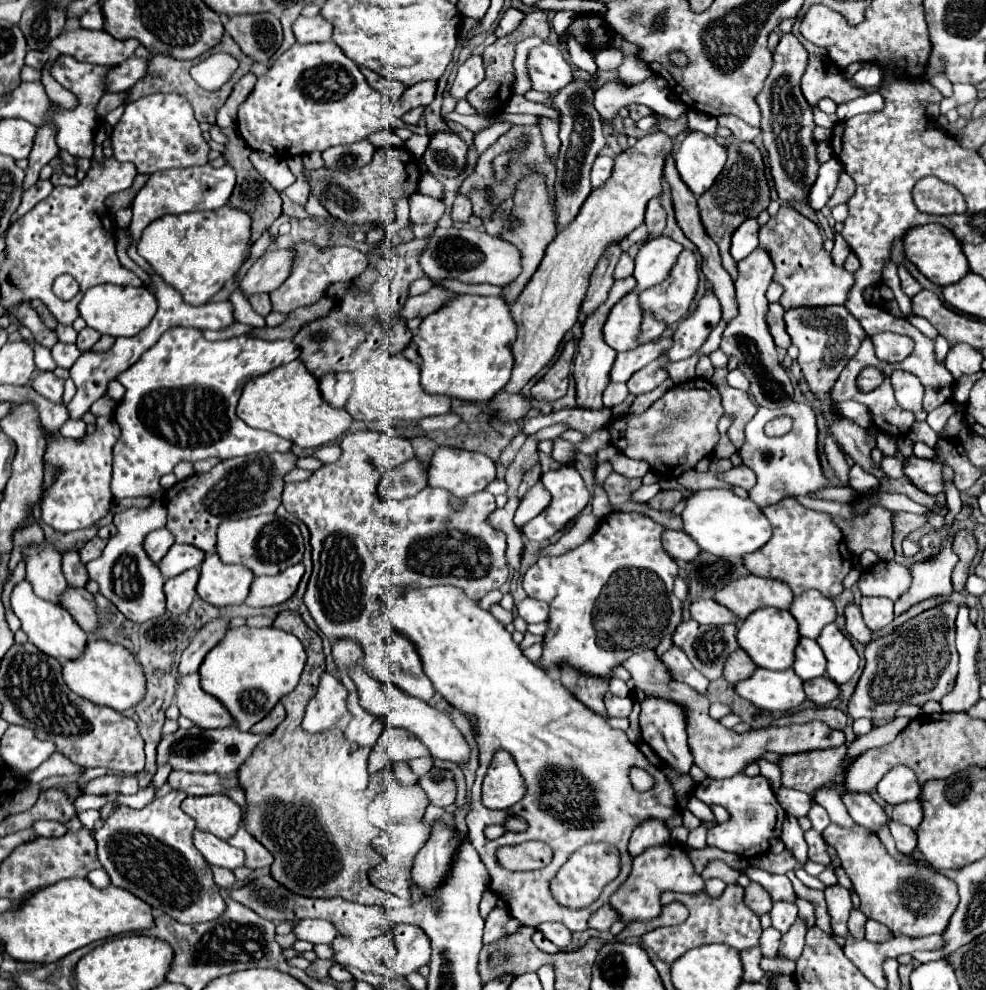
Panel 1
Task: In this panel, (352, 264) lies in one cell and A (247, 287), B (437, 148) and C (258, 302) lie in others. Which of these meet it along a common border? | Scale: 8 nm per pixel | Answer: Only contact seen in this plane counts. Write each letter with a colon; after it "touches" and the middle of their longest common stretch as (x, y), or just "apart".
A: touches (287, 273)
B: apart
C: touches (270, 301)

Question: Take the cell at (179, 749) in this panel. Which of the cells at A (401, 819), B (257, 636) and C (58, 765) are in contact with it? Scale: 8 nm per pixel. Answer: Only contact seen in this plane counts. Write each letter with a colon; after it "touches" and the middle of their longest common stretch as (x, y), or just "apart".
A: touches (248, 756)
B: touches (239, 729)
C: apart

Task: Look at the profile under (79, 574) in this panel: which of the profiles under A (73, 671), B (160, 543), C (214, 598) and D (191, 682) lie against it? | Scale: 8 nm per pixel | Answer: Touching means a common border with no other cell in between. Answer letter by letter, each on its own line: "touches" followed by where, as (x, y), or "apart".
A: apart
B: apart
C: apart
D: apart

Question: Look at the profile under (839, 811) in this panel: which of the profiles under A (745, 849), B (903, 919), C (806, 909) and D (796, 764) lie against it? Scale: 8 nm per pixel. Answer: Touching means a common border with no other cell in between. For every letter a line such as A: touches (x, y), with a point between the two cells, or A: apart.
A: apart
B: touches (843, 826)
C: apart
D: touches (827, 785)

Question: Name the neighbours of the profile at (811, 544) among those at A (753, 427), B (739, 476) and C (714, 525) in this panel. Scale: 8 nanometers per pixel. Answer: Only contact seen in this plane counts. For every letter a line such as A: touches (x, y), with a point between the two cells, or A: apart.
A: touches (779, 501)
B: apart
C: touches (769, 539)

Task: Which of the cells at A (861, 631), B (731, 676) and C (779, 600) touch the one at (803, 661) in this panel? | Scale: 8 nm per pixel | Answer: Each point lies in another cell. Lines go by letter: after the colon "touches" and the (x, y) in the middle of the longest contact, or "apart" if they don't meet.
A: apart
B: apart
C: apart

